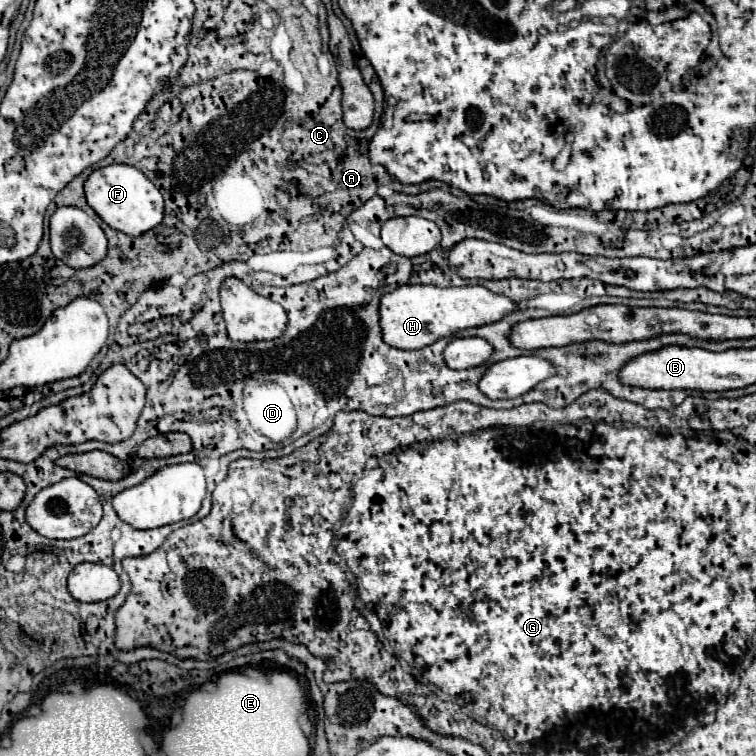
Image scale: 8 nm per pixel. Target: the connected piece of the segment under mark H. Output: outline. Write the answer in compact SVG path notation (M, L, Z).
M403 285L393 293L381 297L381 329L383 339L397 349L421 349L443 337L451 337L467 327L483 327L501 321L505 315L519 309L513 299L493 293L481 285L469 287L431 287L431 285Z

